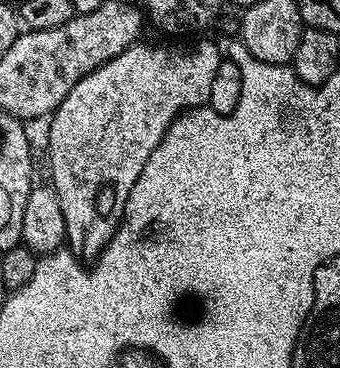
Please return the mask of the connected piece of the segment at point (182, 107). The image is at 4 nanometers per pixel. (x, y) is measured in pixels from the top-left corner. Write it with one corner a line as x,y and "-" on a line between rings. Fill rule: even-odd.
204,39
189,40
192,41
189,45
144,45
145,43
131,45
129,49
122,51
122,55
114,55
114,59
102,63
102,67
90,71
90,75
86,75
78,83
74,83
70,95
66,95
66,99
62,99
62,103
55,113
51,114
50,120
47,122
47,124
49,123
48,165
52,168
50,184
56,190
58,203
62,203
62,215
66,219
67,248
71,249
77,257
95,259
100,256
100,252
110,243
110,239
116,233
116,228
120,226
120,221
124,218
124,208
126,207
126,199
130,195
130,187
134,187
142,167
146,167
146,159
150,159
150,155
154,155
154,151
162,143
164,136
167,135
172,122
180,116
182,111
187,111
193,107
204,107
211,102
208,100
211,99
212,88
216,85
216,72
220,69
222,49
219,49
212,41
200,40

